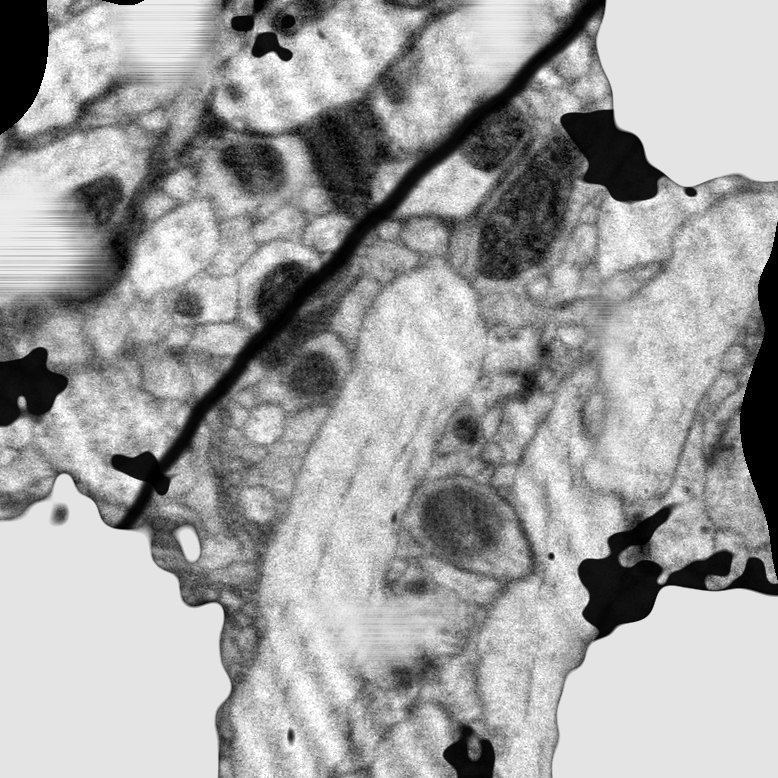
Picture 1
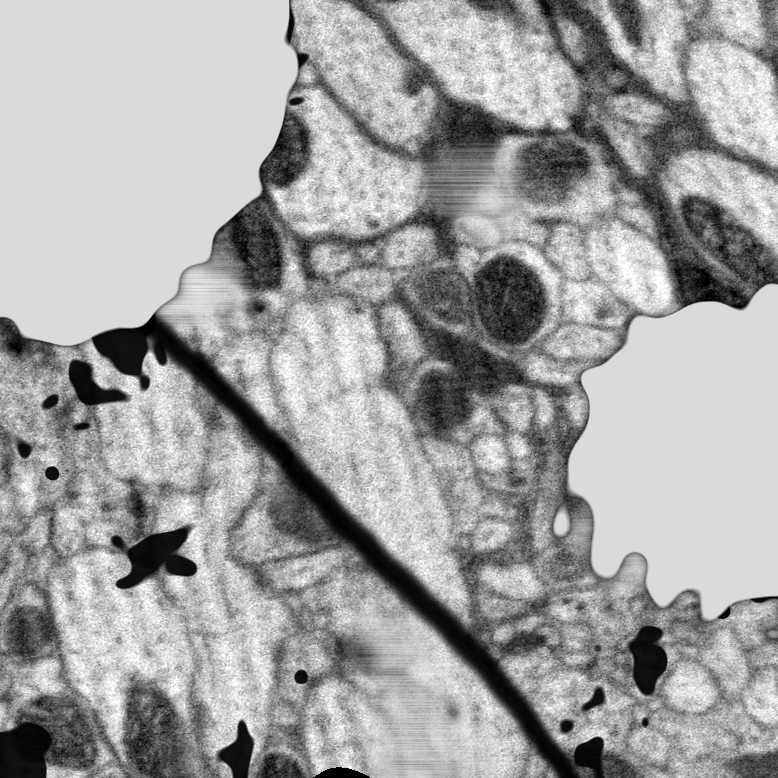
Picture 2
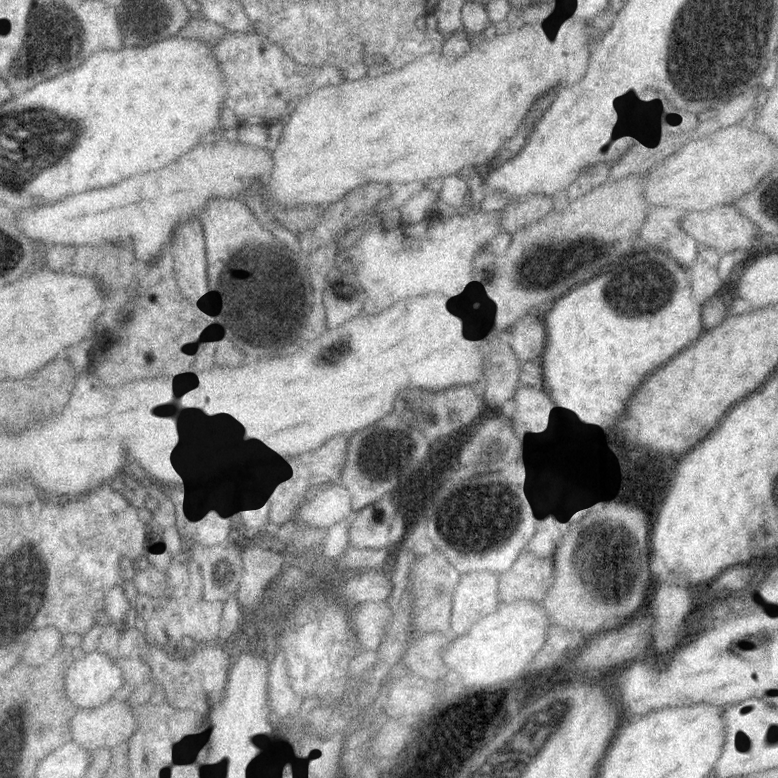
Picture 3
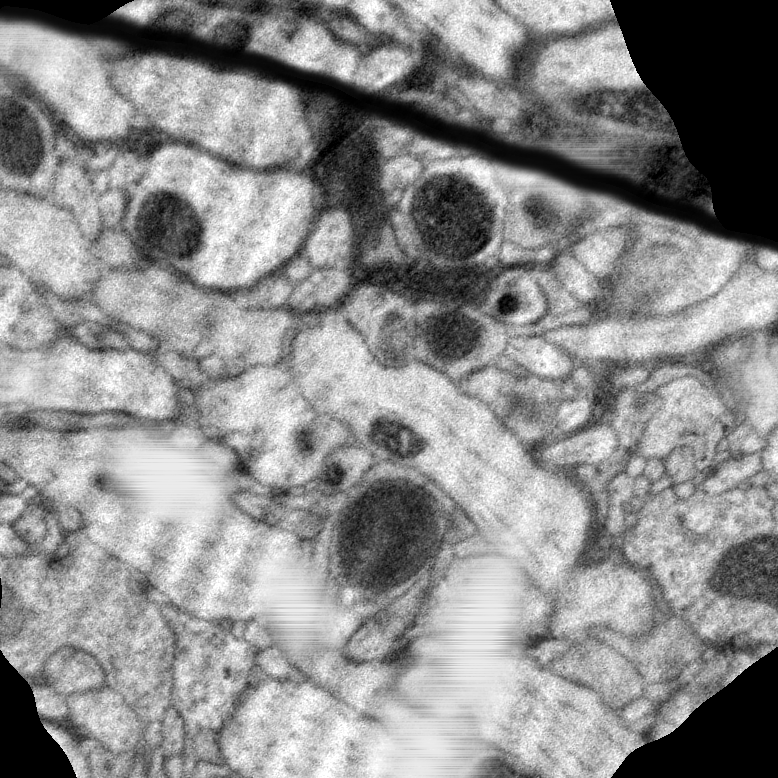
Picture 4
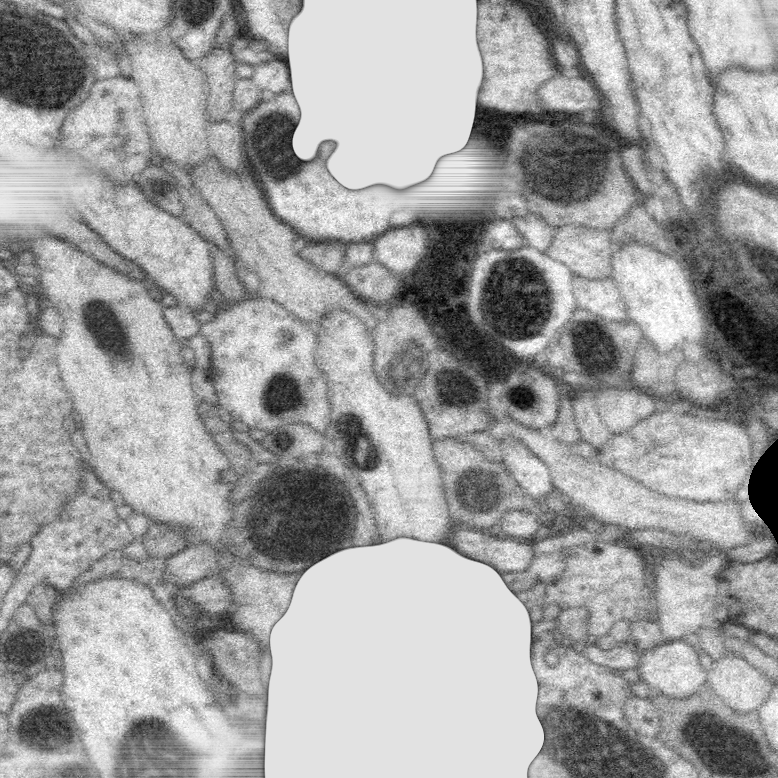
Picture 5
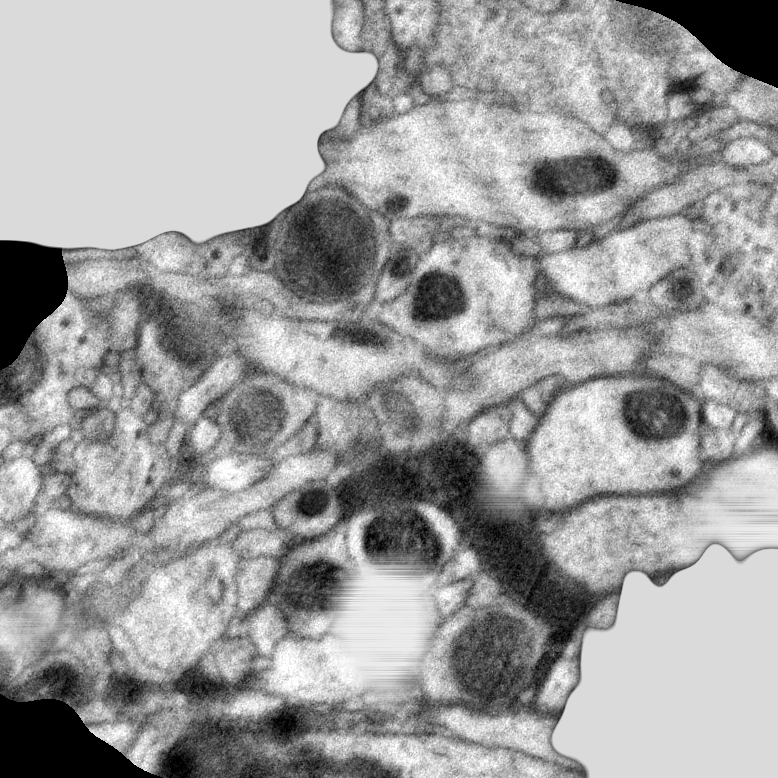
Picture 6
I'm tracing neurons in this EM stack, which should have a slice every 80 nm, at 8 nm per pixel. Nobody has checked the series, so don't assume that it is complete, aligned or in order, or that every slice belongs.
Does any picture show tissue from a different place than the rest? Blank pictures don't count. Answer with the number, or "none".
none

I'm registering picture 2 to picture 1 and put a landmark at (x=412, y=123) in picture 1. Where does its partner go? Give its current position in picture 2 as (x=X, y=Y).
(x=394, y=114)

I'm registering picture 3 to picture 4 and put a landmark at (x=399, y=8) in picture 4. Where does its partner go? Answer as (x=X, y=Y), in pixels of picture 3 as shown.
(x=712, y=631)

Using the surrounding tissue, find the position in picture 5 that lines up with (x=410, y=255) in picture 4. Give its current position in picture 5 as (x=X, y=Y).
(x=463, y=304)

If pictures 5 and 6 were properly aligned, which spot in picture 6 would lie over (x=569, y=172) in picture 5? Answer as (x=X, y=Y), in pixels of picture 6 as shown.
(x=486, y=654)

